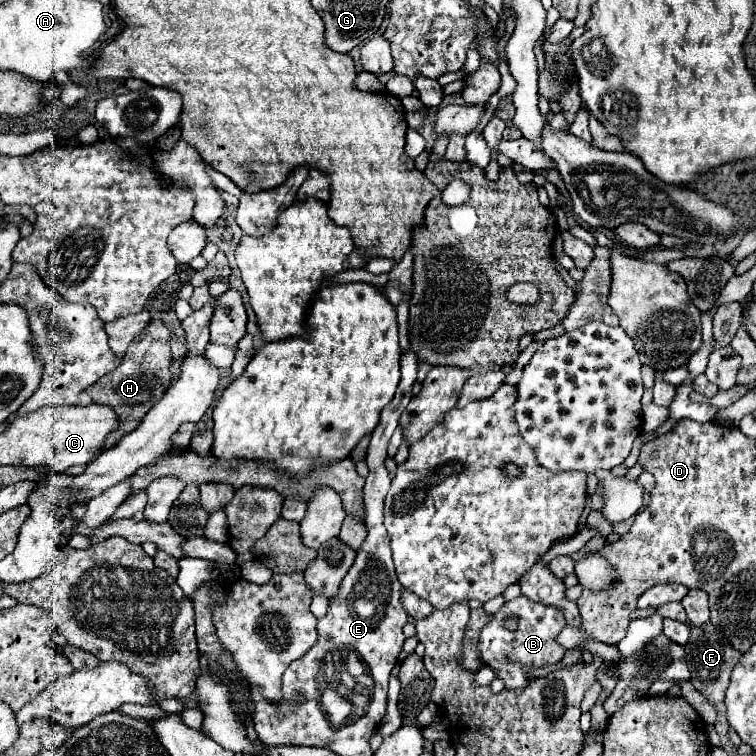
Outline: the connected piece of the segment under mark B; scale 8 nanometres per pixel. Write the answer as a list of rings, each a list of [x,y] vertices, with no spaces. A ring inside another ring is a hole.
[[[519,596],[515,600],[505,602],[505,606],[481,630],[481,636],[479,636],[481,658],[487,666],[497,670],[497,678],[501,678],[505,682],[505,688],[521,692],[529,682],[529,676],[523,670],[525,666],[533,666],[533,668],[551,666],[551,664],[561,662],[561,658],[565,656],[565,648],[561,644],[557,644],[557,640],[555,640],[555,636],[563,628],[565,628],[565,616],[559,608]],[[513,616],[519,620],[519,628],[515,632],[505,628],[505,620],[513,618]]]

